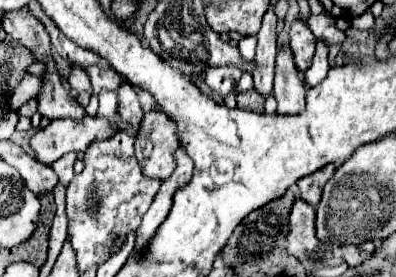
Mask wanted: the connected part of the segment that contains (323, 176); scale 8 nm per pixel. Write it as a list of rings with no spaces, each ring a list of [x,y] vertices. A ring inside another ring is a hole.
[[[324,166],[324,170],[316,170],[316,174],[310,174],[308,178],[300,178],[300,182],[298,182],[300,194],[298,196],[304,202],[308,202],[310,206],[316,206],[320,202],[322,188],[332,178],[332,174],[334,174],[334,166]]]

